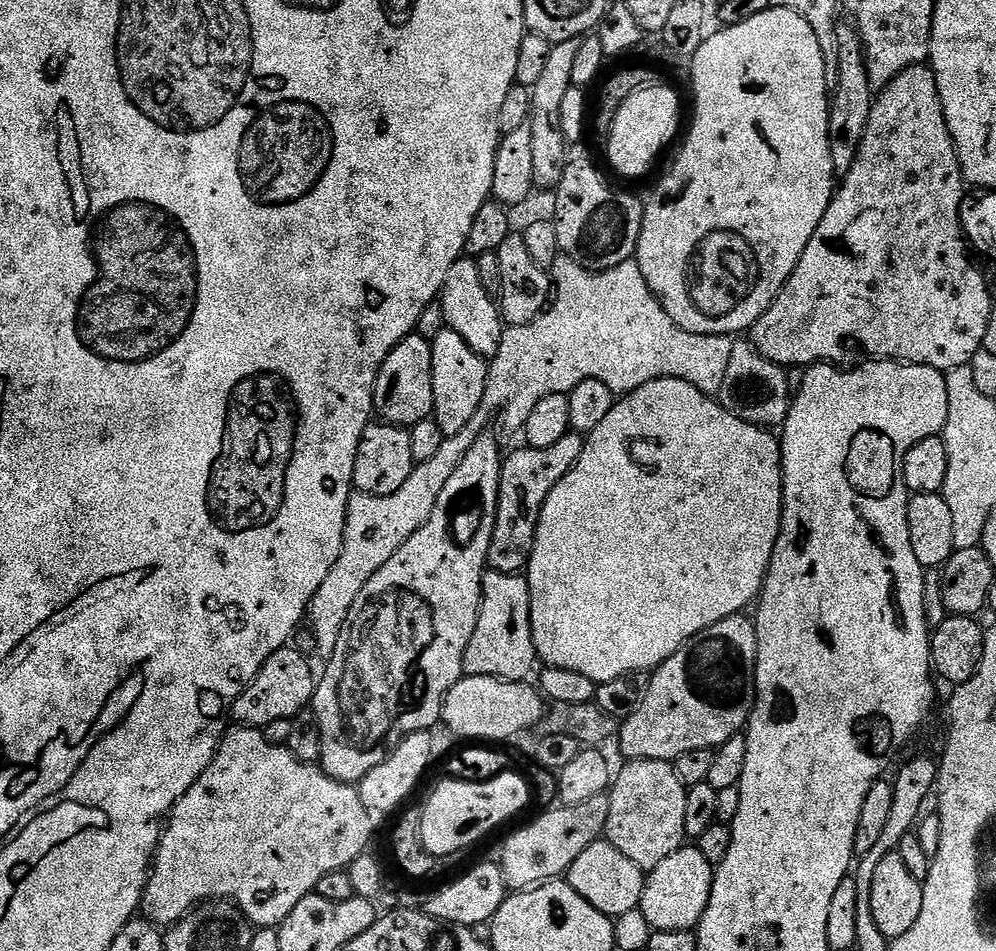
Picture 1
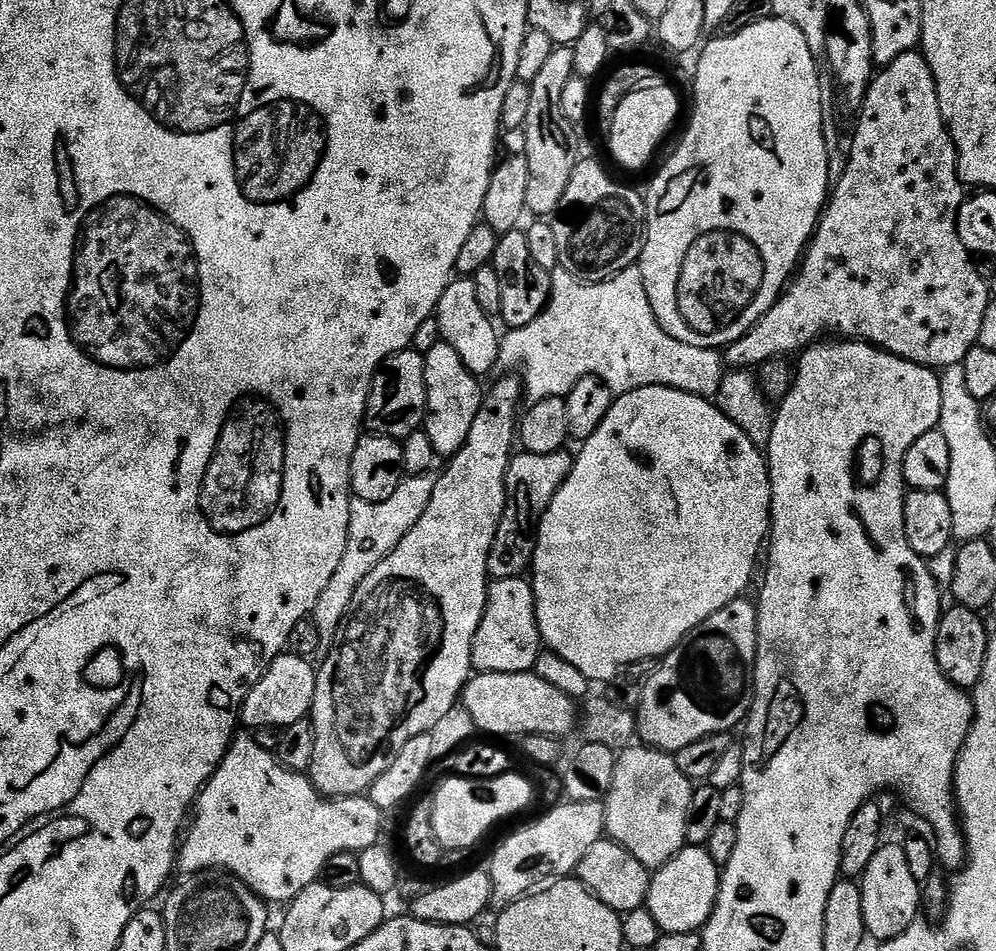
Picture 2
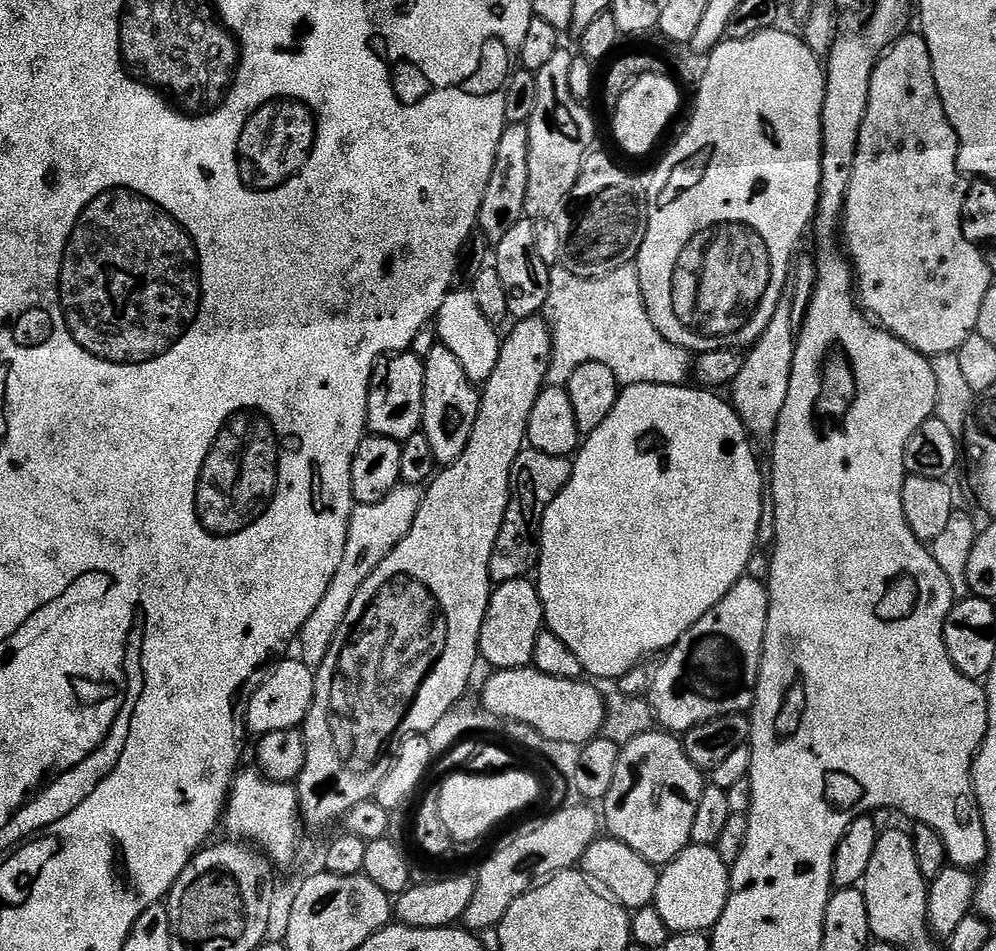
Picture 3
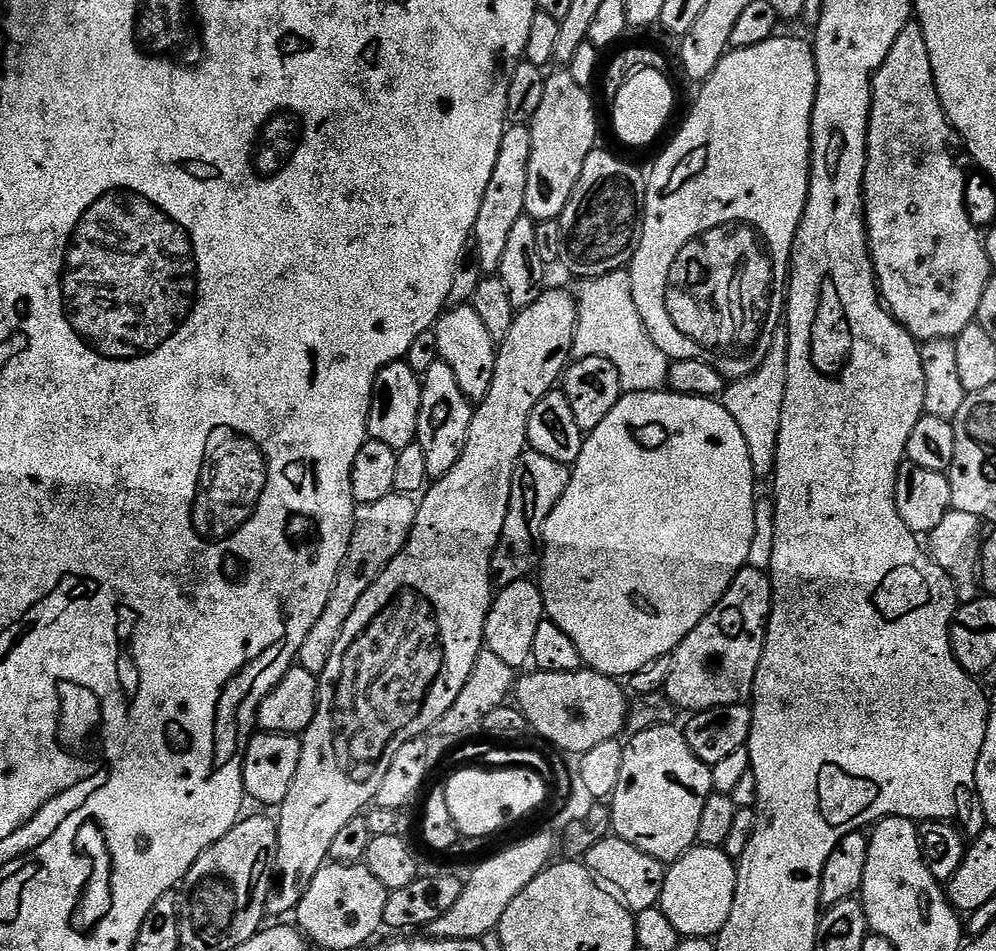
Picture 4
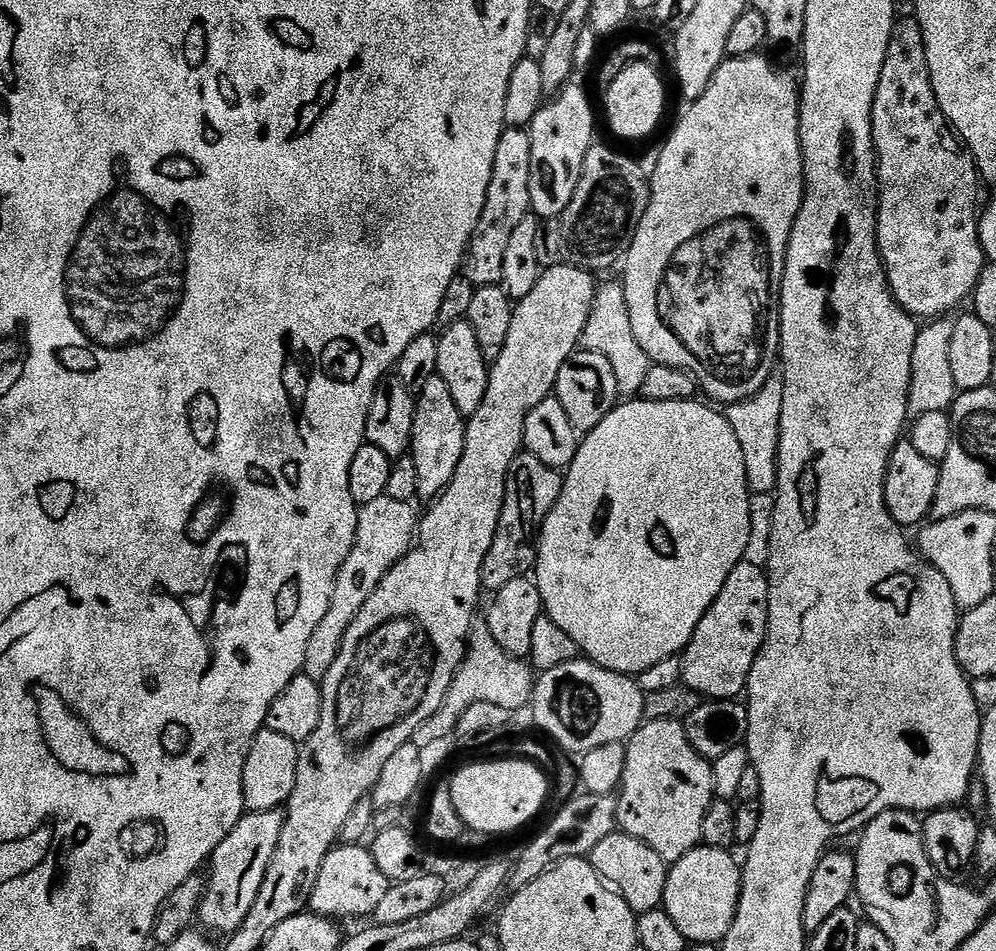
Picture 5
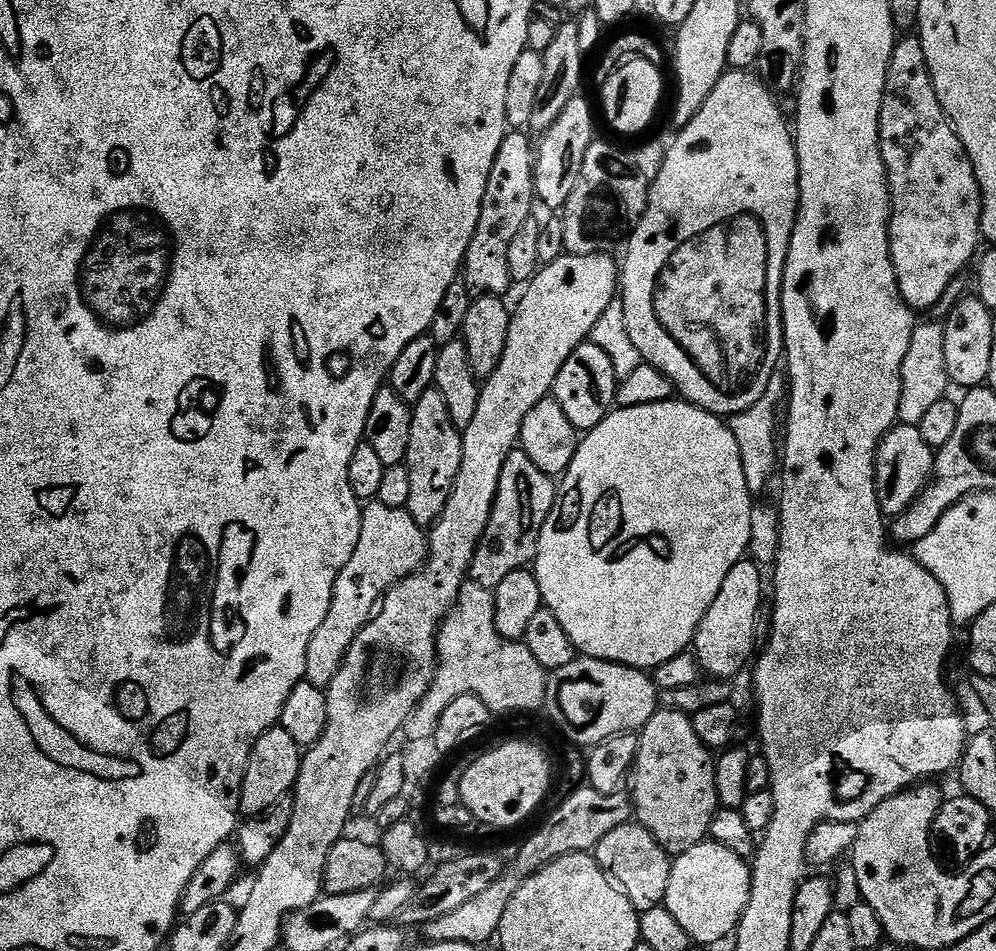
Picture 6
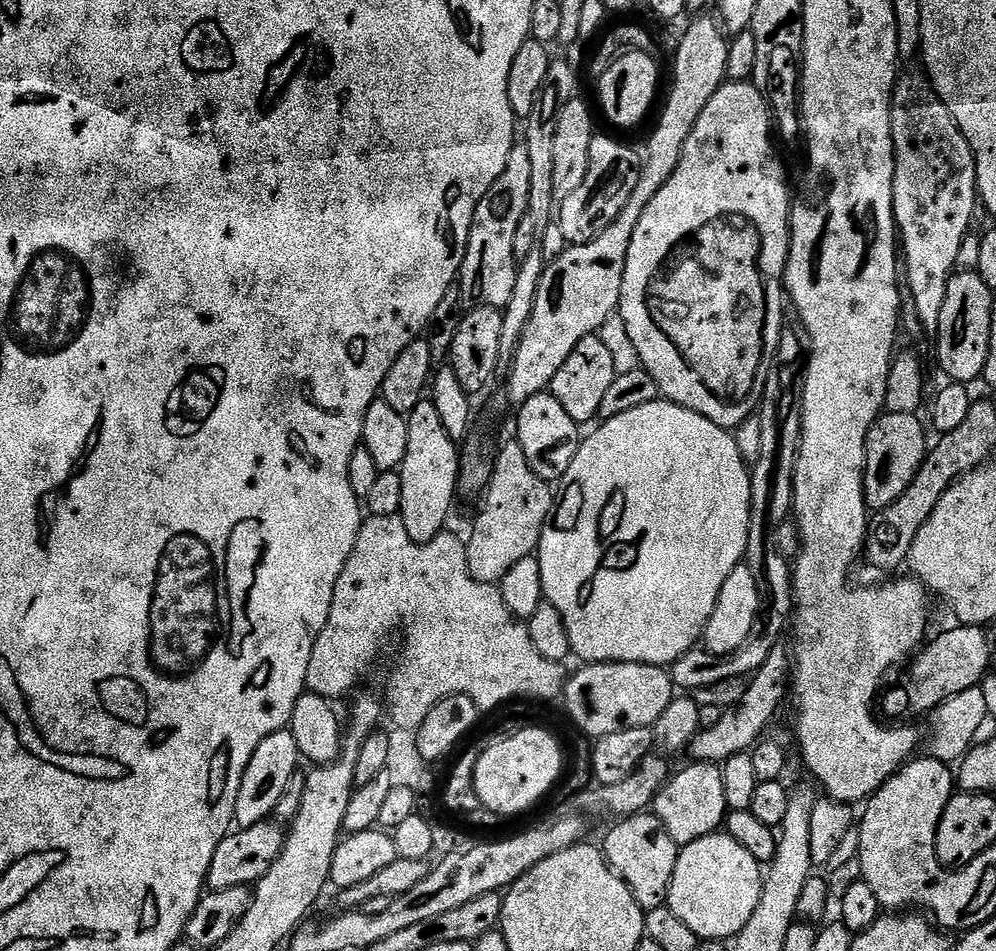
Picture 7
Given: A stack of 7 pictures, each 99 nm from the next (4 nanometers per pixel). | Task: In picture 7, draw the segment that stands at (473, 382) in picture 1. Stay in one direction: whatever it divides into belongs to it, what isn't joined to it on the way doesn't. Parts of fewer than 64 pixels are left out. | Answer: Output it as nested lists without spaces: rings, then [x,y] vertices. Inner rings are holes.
[[[425,398],[410,410],[408,417],[408,442],[406,442],[406,458],[398,469],[402,478],[402,506],[399,515],[402,526],[406,526],[406,534],[414,538],[414,542],[425,544],[433,540],[439,532],[445,531],[448,515],[452,512],[452,503],[458,500],[458,485],[460,482],[460,453],[457,441],[446,434],[446,426],[442,426],[442,418],[434,407],[431,398]]]

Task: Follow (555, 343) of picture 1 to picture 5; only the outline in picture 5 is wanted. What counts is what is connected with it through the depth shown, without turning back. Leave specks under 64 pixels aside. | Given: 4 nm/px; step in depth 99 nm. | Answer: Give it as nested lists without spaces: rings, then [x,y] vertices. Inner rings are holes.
[[[601,283],[596,289],[596,300],[590,310],[590,318],[586,322],[586,330],[580,339],[583,351],[597,352],[605,356],[614,366],[614,374],[618,378],[618,390],[621,397],[636,398],[640,396],[642,382],[646,382],[646,374],[650,361],[646,350],[638,346],[638,338],[634,338],[634,326],[630,326],[630,314],[626,306],[626,294],[623,283]],[[385,494],[359,509],[356,541],[340,573],[336,575],[330,610],[326,610],[322,622],[318,622],[310,643],[306,645],[303,675],[321,682],[326,678],[330,666],[334,666],[334,658],[338,658],[338,650],[342,646],[342,638],[346,638],[346,630],[350,630],[350,622],[358,618],[358,610],[362,610],[382,578],[386,578],[388,571],[412,549],[418,535],[418,512],[416,516],[412,507],[409,501],[390,498]]]

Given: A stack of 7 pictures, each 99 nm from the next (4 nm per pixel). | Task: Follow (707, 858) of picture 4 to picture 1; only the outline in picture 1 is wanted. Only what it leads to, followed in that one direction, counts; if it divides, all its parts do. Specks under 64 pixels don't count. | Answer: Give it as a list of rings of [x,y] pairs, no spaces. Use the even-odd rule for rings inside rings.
[[[699,847],[679,848],[666,862],[658,862],[658,866],[647,873],[639,910],[646,914],[646,922],[657,932],[693,931],[710,902],[713,875],[714,865],[702,858]]]

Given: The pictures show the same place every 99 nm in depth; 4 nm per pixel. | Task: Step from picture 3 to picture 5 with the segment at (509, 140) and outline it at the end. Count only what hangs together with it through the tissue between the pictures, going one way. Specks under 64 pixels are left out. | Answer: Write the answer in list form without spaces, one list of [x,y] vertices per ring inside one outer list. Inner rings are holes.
[[[505,127],[498,138],[498,150],[494,150],[494,166],[490,174],[490,190],[486,190],[486,206],[482,206],[482,218],[478,218],[478,226],[466,253],[466,275],[477,288],[501,283],[502,265],[510,238],[514,235],[518,222],[522,222],[522,218],[531,212],[530,131],[528,128]]]

